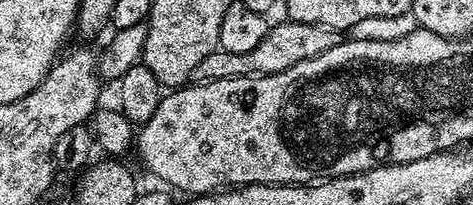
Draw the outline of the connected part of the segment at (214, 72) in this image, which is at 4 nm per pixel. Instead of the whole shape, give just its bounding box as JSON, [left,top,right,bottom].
[193,22,343,83]

